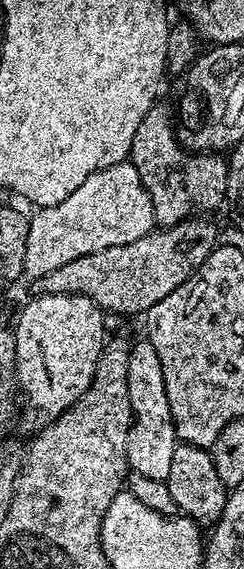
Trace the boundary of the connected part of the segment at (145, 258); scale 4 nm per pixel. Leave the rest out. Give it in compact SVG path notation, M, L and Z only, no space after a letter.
M192 218L183 220L172 228L159 228L147 236L137 238L137 242L125 242L125 246L109 246L105 250L97 250L93 254L85 254L85 258L73 258L73 262L65 262L58 270L49 270L49 274L41 274L30 281L32 297L49 294L65 294L66 296L90 296L97 307L108 313L116 312L119 316L135 316L146 314L161 298L169 298L181 282L193 275L209 258L209 254L219 244L220 229L215 228L211 218Z

